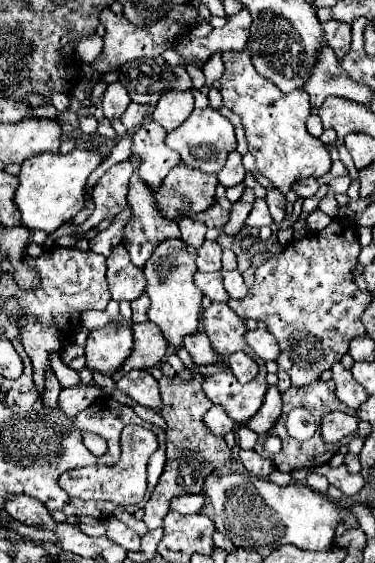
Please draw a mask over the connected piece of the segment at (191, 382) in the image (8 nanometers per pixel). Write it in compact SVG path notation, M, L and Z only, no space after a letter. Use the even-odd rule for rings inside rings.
M184 369L174 379L162 377L160 393L162 393L162 403L164 403L160 415L164 417L164 421L168 425L168 429L166 429L166 435L168 435L166 467L160 477L160 483L156 485L152 497L144 509L144 523L148 529L162 527L162 519L170 511L172 497L202 493L204 479L214 469L222 467L230 459L230 449L226 447L224 437L212 435L202 421L202 413L206 413L212 407L212 401L206 399L204 391L202 391L202 375L198 375L190 369Z

